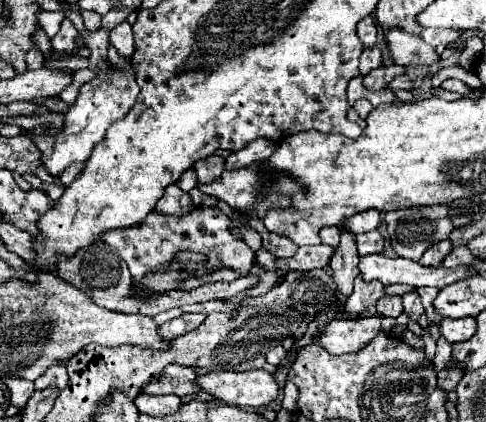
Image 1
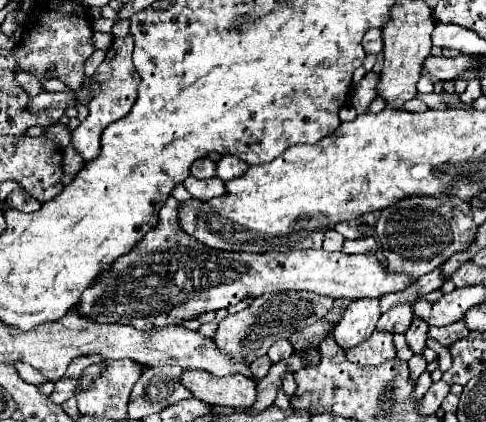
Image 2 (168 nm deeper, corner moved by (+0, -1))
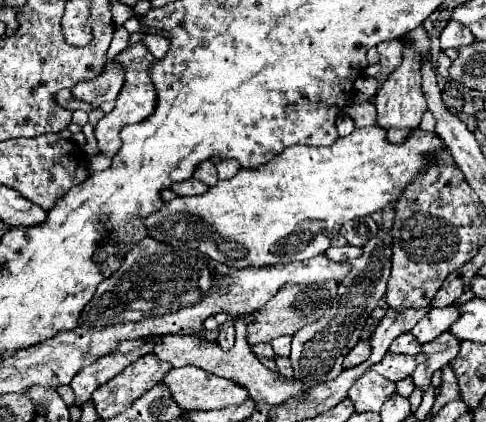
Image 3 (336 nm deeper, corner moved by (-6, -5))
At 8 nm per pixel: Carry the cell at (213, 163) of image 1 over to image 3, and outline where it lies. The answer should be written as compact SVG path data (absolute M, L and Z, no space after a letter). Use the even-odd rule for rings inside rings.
M204 161L204 163L200 163L200 167L196 167L196 171L194 171L194 177L196 177L196 179L200 179L202 183L210 185L210 187L218 183L216 167L214 167L214 163L212 163L212 161Z

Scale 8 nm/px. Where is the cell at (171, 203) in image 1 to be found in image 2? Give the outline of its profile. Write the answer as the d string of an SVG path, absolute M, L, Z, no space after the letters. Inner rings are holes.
M168 197L166 205L160 209L158 227L146 233L146 237L122 259L118 259L110 273L106 273L100 281L96 281L90 289L82 293L80 303L76 305L76 313L82 317L90 317L98 323L120 323L134 325L142 331L152 331L154 327L178 325L180 321L196 319L206 311L228 309L230 305L240 303L242 299L254 299L264 293L304 289L318 295L328 295L332 299L362 299L362 297L382 297L386 293L402 291L412 281L408 275L390 275L386 267L382 267L376 255L344 255L340 251L328 253L324 249L314 251L290 251L290 253L232 253L210 249L198 243L194 237L186 235L178 227L178 201Z

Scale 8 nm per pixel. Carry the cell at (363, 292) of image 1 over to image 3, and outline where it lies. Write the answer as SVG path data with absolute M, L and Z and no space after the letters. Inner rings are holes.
M360 339L360 341L356 343L356 347L344 357L344 367L346 367L346 369L348 369L348 367L356 367L356 365L360 365L362 361L366 361L368 355L370 355L370 339Z

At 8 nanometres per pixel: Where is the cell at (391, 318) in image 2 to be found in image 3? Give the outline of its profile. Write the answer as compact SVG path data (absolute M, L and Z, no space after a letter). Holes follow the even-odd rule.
M408 331L408 333L402 333L398 335L392 345L390 345L390 351L392 353L408 353L408 355L418 355L422 351L422 345L418 343L418 339Z

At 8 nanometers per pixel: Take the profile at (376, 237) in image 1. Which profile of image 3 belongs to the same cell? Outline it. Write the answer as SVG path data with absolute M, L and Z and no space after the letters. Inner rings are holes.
M344 245L344 247L328 247L328 251L326 251L324 255L326 255L328 259L334 259L334 261L352 261L352 259L356 259L360 253L362 253L360 247Z

